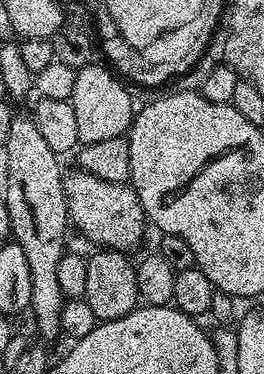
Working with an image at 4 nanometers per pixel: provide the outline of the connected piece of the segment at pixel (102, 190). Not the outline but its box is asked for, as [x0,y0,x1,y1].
[64,169,150,253]

